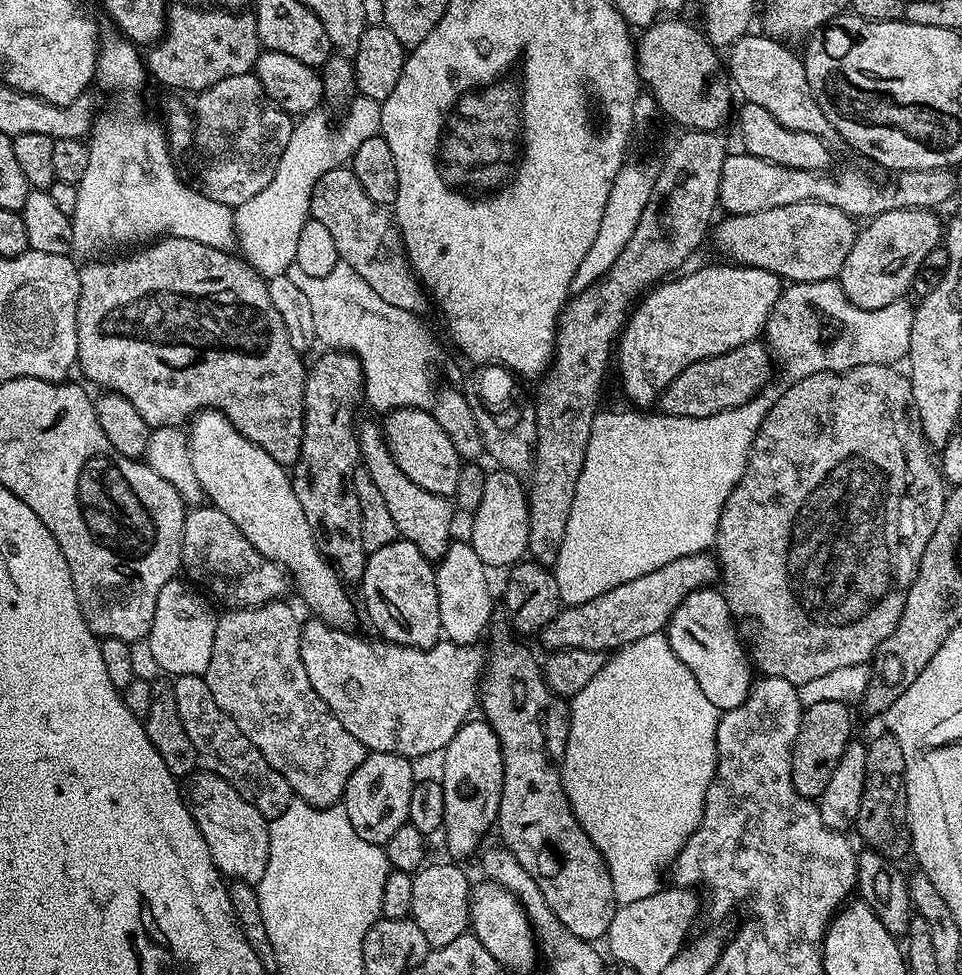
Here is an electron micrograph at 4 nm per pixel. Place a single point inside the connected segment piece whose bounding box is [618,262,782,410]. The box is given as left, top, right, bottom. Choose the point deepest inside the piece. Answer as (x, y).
(712, 310)

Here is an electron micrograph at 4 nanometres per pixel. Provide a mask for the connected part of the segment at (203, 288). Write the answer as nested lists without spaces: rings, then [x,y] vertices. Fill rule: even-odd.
[[[165,236],[133,252],[136,252],[133,256],[96,258],[80,268],[80,293],[76,315],[78,326],[76,362],[79,371],[84,371],[85,378],[83,379],[89,385],[97,384],[97,389],[122,394],[122,398],[126,398],[126,402],[131,402],[134,410],[138,410],[138,414],[146,418],[148,427],[151,429],[183,425],[191,421],[197,412],[205,410],[220,412],[246,439],[254,442],[254,446],[266,450],[266,454],[270,454],[274,462],[285,466],[295,466],[300,460],[302,450],[306,363],[304,364],[305,357],[296,352],[294,346],[290,346],[290,338],[286,338],[286,326],[282,322],[282,314],[278,314],[278,310],[270,306],[268,280],[259,276],[248,265],[248,261],[239,255],[231,256],[233,254],[231,251],[214,246],[202,246],[202,242],[190,242],[190,238]]]

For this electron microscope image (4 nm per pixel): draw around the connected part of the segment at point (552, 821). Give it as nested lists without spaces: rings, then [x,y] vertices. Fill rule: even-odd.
[[[493,619],[490,625],[492,649],[486,652],[486,663],[478,693],[478,708],[483,719],[498,734],[498,742],[502,746],[504,759],[504,785],[502,786],[502,802],[498,817],[498,832],[503,847],[511,852],[518,863],[524,867],[526,874],[538,882],[538,890],[546,898],[550,910],[578,938],[596,942],[607,937],[608,927],[617,910],[614,898],[614,886],[610,882],[610,870],[602,858],[600,851],[590,842],[586,830],[574,818],[570,802],[564,793],[560,781],[558,762],[564,759],[564,747],[568,741],[569,705],[565,697],[556,696],[546,686],[541,661],[532,657],[528,648],[523,648],[518,641],[512,640],[513,633],[507,619]]]

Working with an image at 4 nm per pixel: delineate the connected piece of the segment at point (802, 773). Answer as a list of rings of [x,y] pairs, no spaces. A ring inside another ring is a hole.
[[[819,702],[805,707],[800,714],[798,734],[792,743],[792,777],[794,790],[808,800],[816,800],[826,790],[838,766],[838,758],[853,739],[852,712],[845,702]]]

